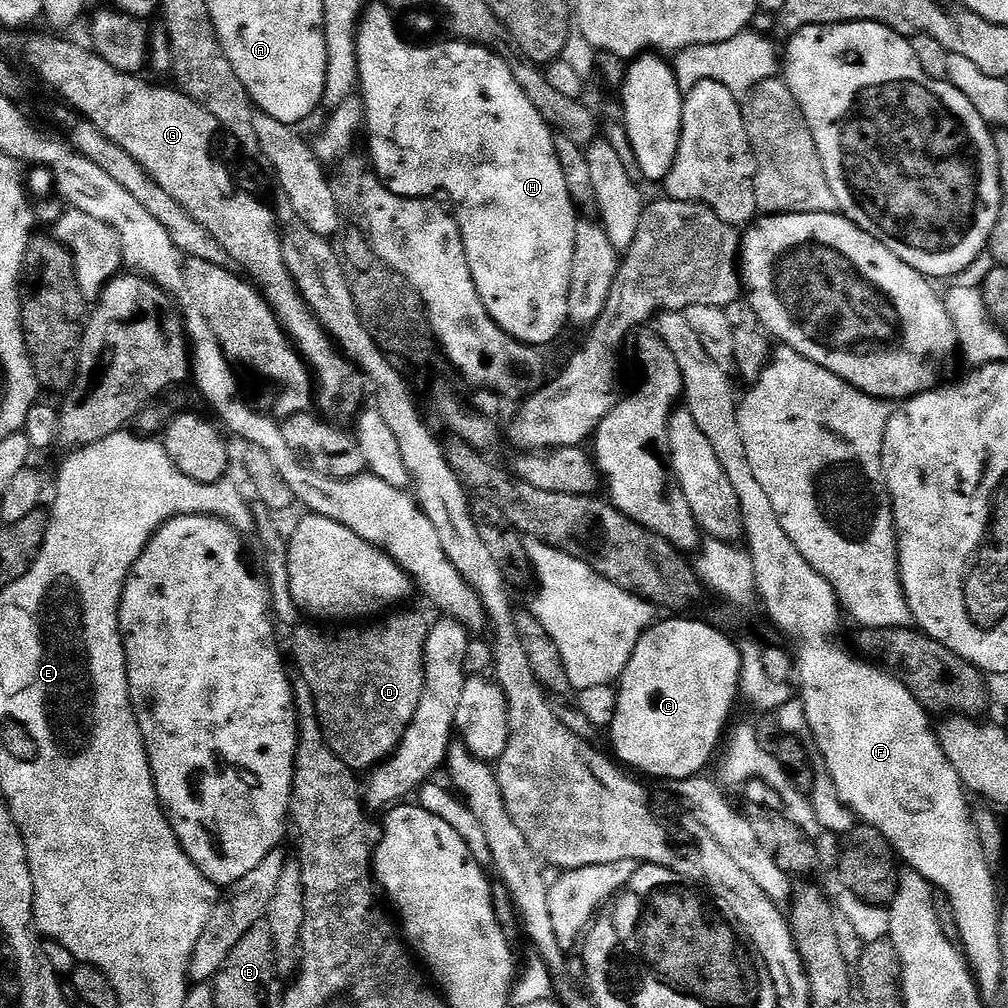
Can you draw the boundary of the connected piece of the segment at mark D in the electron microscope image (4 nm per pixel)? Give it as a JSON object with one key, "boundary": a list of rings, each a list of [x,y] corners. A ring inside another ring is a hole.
{"boundary":[[[400,612],[397,616],[392,616],[389,620],[382,621],[381,624],[368,622],[363,626],[317,626],[312,622],[304,623],[308,624],[304,624],[301,628],[296,628],[292,632],[292,656],[296,659],[297,670],[300,671],[297,672],[299,679],[304,680],[306,686],[310,686],[310,690],[314,694],[316,717],[322,726],[322,734],[326,738],[330,750],[334,750],[334,754],[338,758],[342,758],[344,765],[353,770],[361,770],[360,768],[371,770],[377,764],[383,764],[402,742],[402,738],[418,710],[418,702],[424,693],[424,651],[426,650],[426,638],[428,637],[430,620],[427,620],[424,616],[419,616],[416,612]]]}

